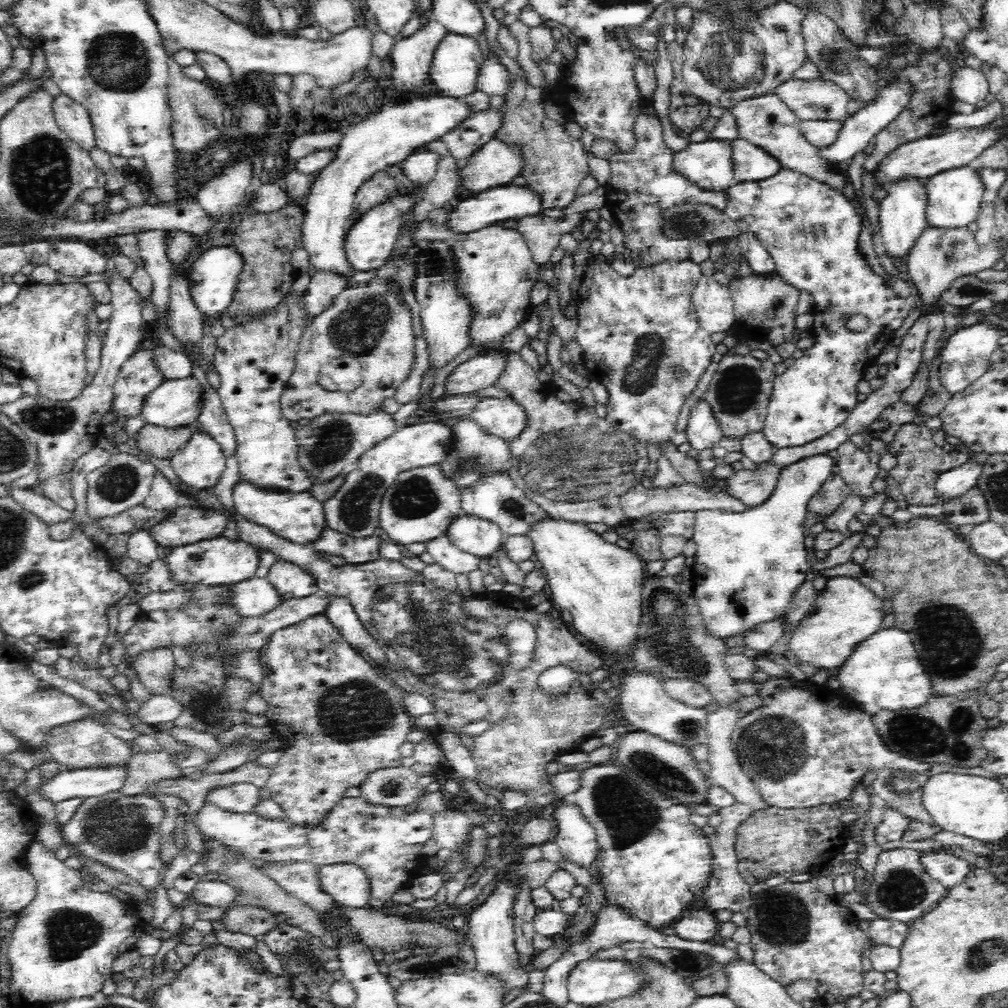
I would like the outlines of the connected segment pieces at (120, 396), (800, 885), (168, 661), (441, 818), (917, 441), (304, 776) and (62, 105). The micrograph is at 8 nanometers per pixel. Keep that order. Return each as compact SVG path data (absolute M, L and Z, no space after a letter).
M140 346L133 358L123 366L115 382L112 410L118 414L118 419L104 426L105 434L125 428L127 416L138 416L146 394L162 381L163 378L152 362L149 350L144 350L144 347Z
M813 880L791 882L764 888L753 898L747 910L747 924L751 934L751 948L754 963L762 968L770 978L781 982L786 988L796 983L816 983L816 1005L832 1006L835 1002L849 1001L862 992L864 982L862 969L866 954L880 946L874 942L869 931L862 931L854 914L842 907L836 899L824 898Z
M152 646L148 650L138 652L132 658L133 668L152 694L167 690L164 675L171 670L172 664L174 664L174 655L172 655L172 650L168 646Z
M452 806L448 810L435 811L430 838L422 846L420 856L425 861L430 856L436 855L440 848L456 850L473 824L471 815L459 812Z
M911 422L897 428L892 442L887 446L887 452L897 458L897 464L889 470L891 477L898 485L907 506L932 506L936 504L934 495L935 483L942 474L957 469L971 460L969 454L960 451L946 451L932 441L933 433L926 425L913 425Z
M324 613L306 618L298 624L287 626L275 632L267 641L267 645L262 651L262 664L272 671L264 682L262 682L261 696L268 705L268 716L270 726L273 729L273 736L275 743L281 745L283 754L278 764L270 770L268 778L266 778L266 788L270 792L271 799L277 802L281 808L286 812L288 821L295 826L300 826L304 830L316 830L322 826L322 822L326 821L326 816L337 806L344 797L349 788L359 787L367 774L380 770L382 768L402 766L401 761L403 757L399 754L399 749L404 742L407 742L407 733L412 730L412 718L406 713L405 705L403 702L404 696L407 694L402 688L398 689L398 698L386 698L390 687L394 684L392 677L382 678L376 674L376 668L372 668L369 661L362 658L356 649L353 649L344 637L336 631L330 621L324 617Z
M64 94L58 95L53 104L53 113L58 128L62 129L81 150L99 149L97 130L93 127L90 111Z

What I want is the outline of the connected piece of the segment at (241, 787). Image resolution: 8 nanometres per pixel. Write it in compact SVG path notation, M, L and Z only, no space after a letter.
M240 783L216 789L207 796L207 801L230 813L258 814L258 805L261 805L264 799L260 797L260 787Z

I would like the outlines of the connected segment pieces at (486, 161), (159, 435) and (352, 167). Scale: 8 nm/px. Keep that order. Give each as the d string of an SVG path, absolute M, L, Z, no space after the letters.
M490 139L462 162L460 187L476 196L510 184L518 176L520 168L522 155L516 147Z
M144 424L136 436L137 448L148 456L171 459L193 434L188 425L166 428Z
M387 91L379 93L378 99L375 101L376 109L374 112L367 114L360 122L352 122L344 130L344 138L336 148L336 158L332 164L319 175L311 185L311 190L306 195L305 210L306 216L303 221L302 248L309 255L309 264L312 269L312 275L328 274L334 278L342 278L347 282L345 288L355 285L352 282L355 273L351 272L345 254L345 242L348 232L352 229L349 221L353 212L353 205L358 187L362 186L373 174L382 171L385 167L392 165L400 165L403 160L415 150L420 150L428 142L437 140L448 130L452 130L456 124L460 124L464 120L464 116L468 116L468 107L457 98L445 97L440 94L429 96L428 93L400 95L395 91Z

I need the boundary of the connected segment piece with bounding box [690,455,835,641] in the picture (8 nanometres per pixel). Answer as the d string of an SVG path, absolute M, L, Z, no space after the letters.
M834 455L813 456L784 467L770 498L758 508L733 513L717 510L696 513L691 538L696 544L694 564L691 566L691 596L700 609L703 628L710 637L725 641L731 636L753 632L758 625L782 620L796 591L806 586L810 558L804 543L804 520L808 516L811 498L833 474L834 458Z

